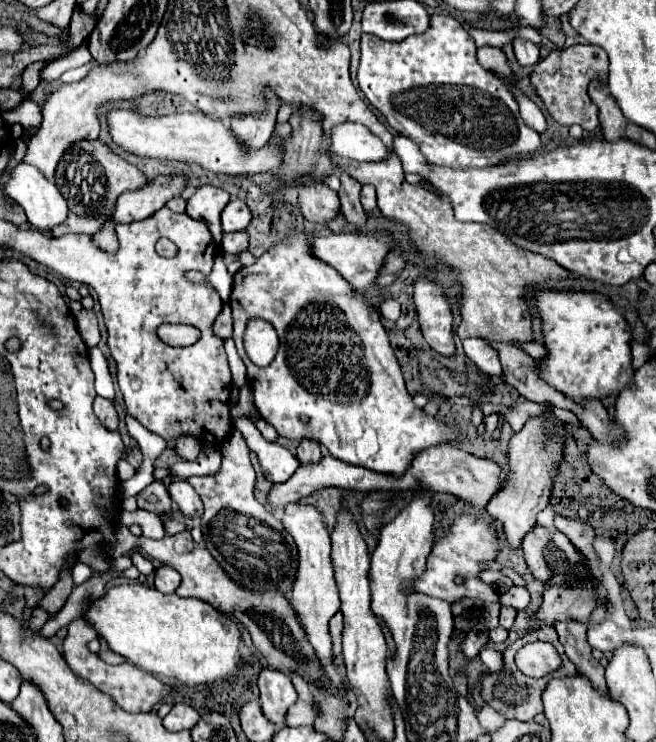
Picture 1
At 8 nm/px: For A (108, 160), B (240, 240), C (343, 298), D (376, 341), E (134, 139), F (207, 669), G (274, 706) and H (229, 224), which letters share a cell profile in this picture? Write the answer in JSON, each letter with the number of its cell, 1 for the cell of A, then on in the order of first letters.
{"A":1,"B":2,"C":3,"D":3,"E":4,"F":5,"G":6,"H":7}

